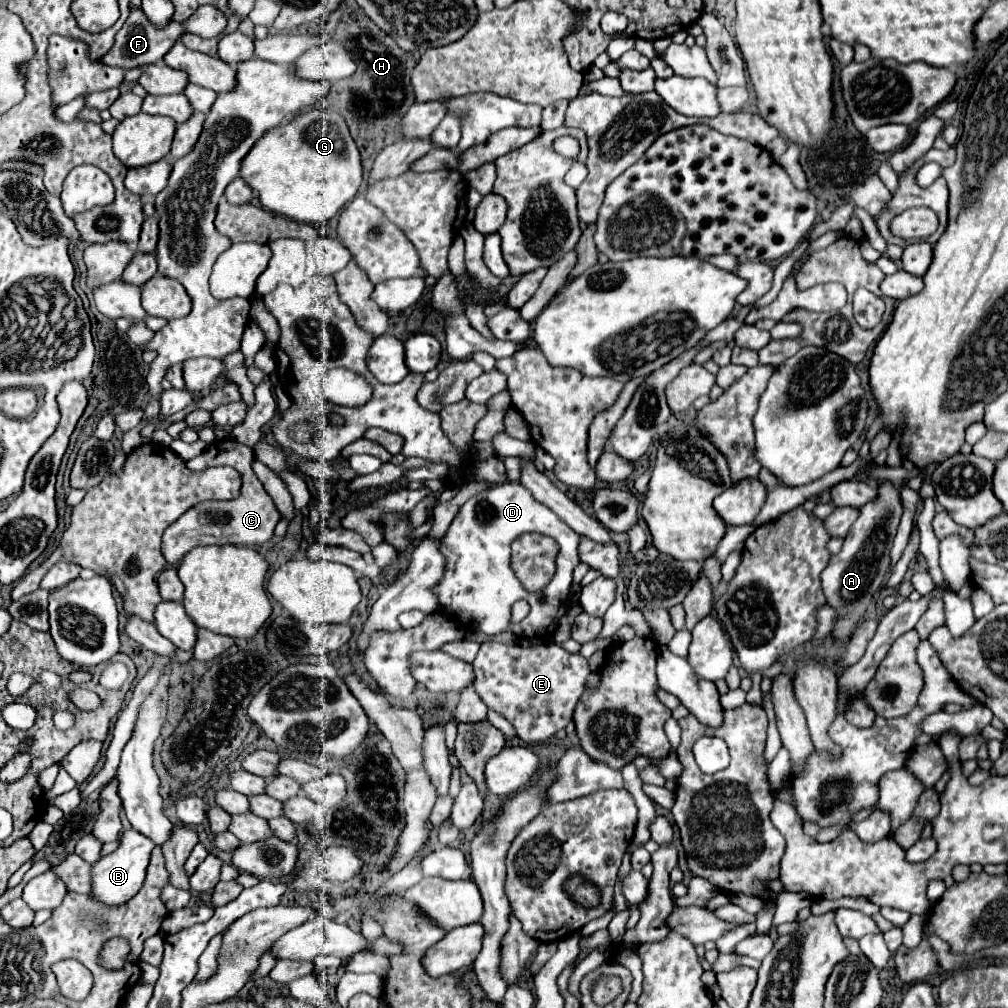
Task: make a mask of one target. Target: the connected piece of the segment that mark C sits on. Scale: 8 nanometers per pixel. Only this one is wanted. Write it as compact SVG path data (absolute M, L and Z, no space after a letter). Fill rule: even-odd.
M224 438L212 442L200 456L186 462L190 470L204 470L208 466L232 466L242 474L242 490L234 500L208 500L186 510L172 526L162 534L162 553L168 564L177 565L194 548L206 544L238 544L238 546L258 546L272 538L274 528L280 520L280 514L274 508L272 498L268 498L258 476L252 470L254 450L236 442L234 438ZM212 452L218 452L212 458Z

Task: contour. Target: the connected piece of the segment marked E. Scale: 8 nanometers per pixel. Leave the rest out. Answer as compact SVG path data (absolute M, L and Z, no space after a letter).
M486 642L480 646L480 652L474 660L474 688L480 700L500 716L504 716L516 730L516 736L526 744L540 744L552 738L558 730L566 728L572 722L576 702L584 692L586 678L590 674L588 660L580 654L570 654L562 646L548 642L538 646L508 646L498 642Z

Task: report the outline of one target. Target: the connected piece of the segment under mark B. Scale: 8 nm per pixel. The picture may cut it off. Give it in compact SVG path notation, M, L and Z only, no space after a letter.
M132 828L126 830L120 836L120 846L112 854L102 856L94 864L94 868L92 868L92 890L90 890L90 896L96 902L100 902L104 906L110 906L110 908L122 906L130 898L134 898L138 894L138 890L142 888L142 884L144 884L146 866L148 866L152 848L154 848L154 842L150 842L150 838L144 838L142 834L138 834Z

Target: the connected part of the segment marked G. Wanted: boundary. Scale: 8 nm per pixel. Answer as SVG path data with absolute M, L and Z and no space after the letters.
M314 108L264 132L242 160L240 178L258 192L260 204L270 212L314 224L332 220L356 196L362 166L344 118L334 110Z

